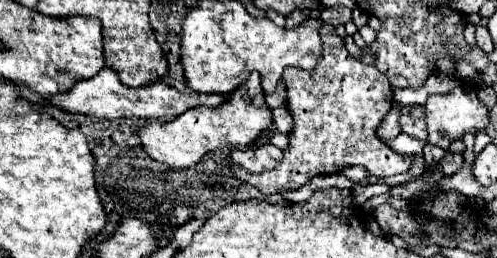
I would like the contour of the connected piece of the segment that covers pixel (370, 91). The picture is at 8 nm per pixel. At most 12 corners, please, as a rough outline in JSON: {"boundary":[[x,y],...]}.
{"boundary":[[327,24],[313,70],[287,68],[295,118],[277,168],[239,180],[261,194],[411,158],[377,138],[389,78],[357,62]]}

